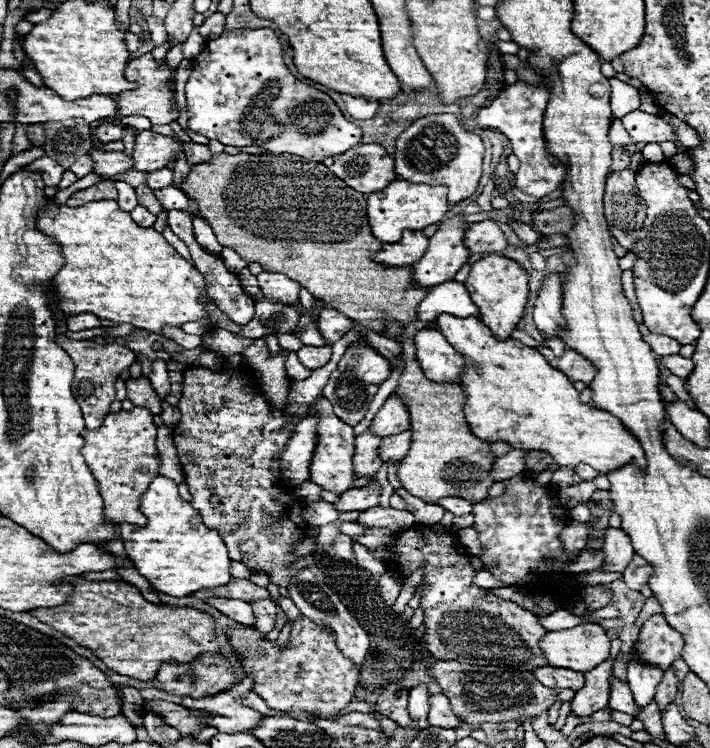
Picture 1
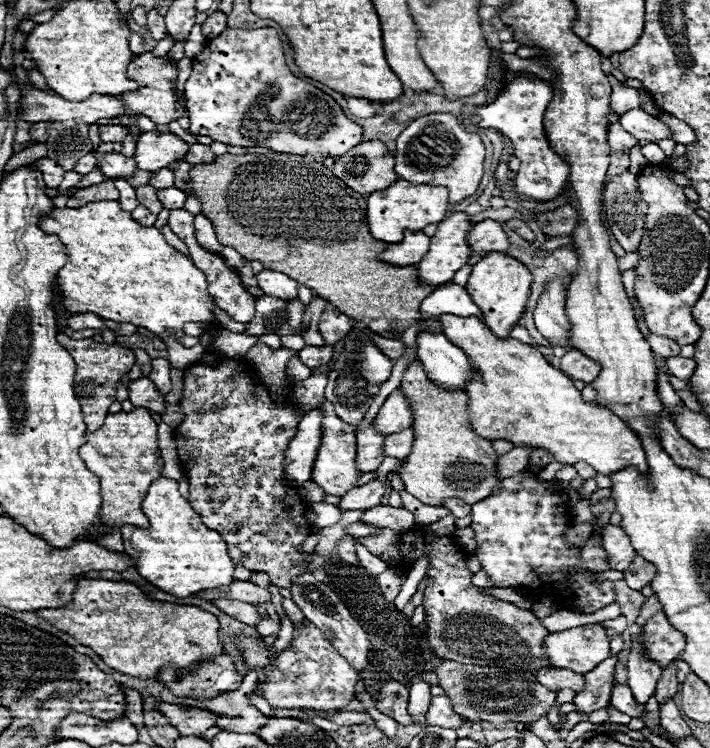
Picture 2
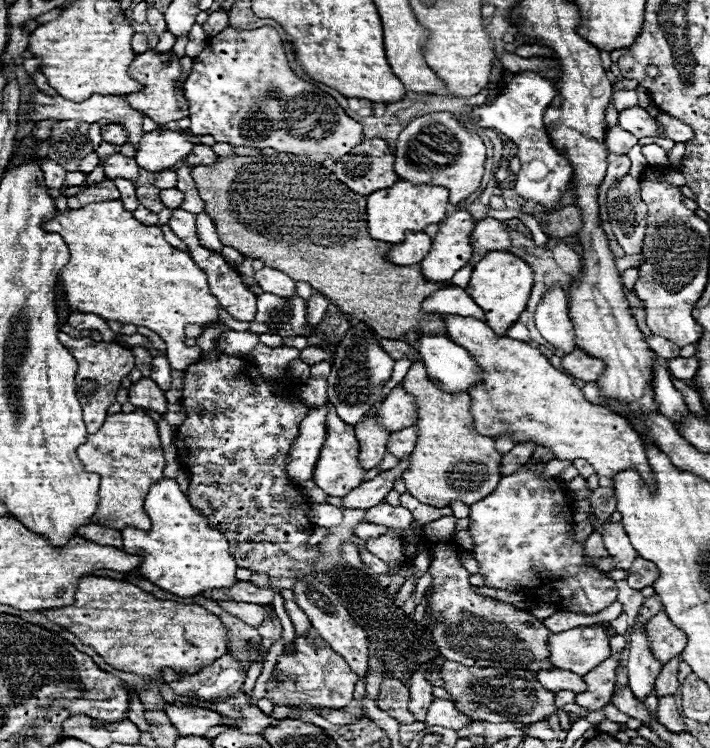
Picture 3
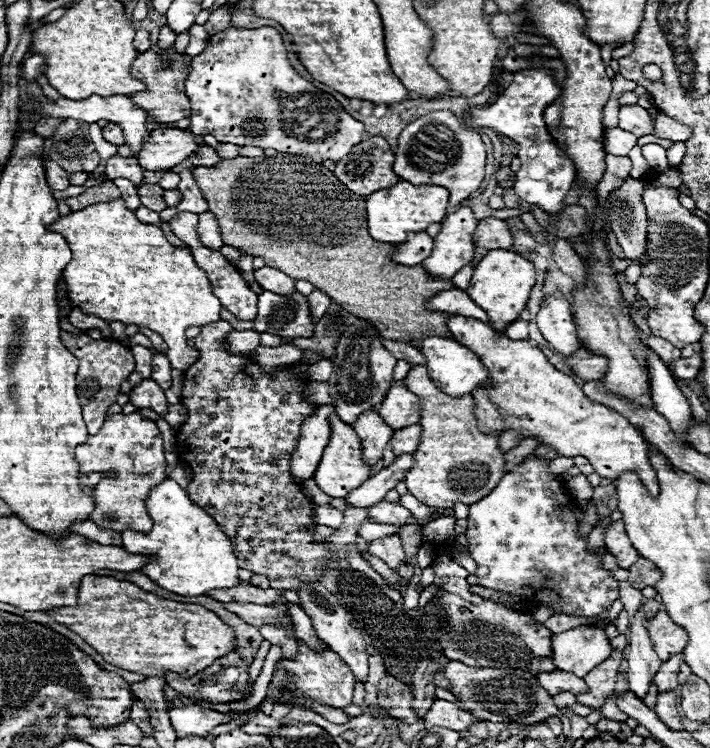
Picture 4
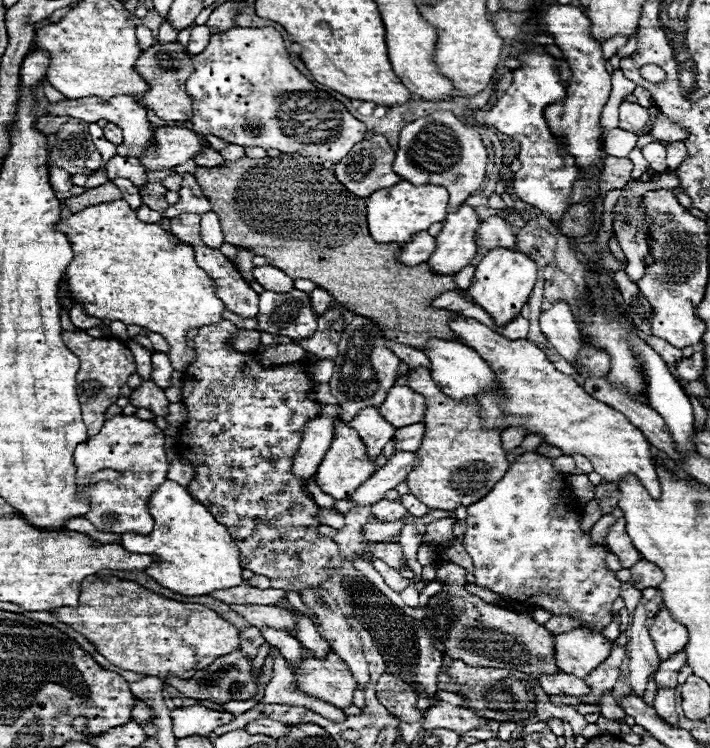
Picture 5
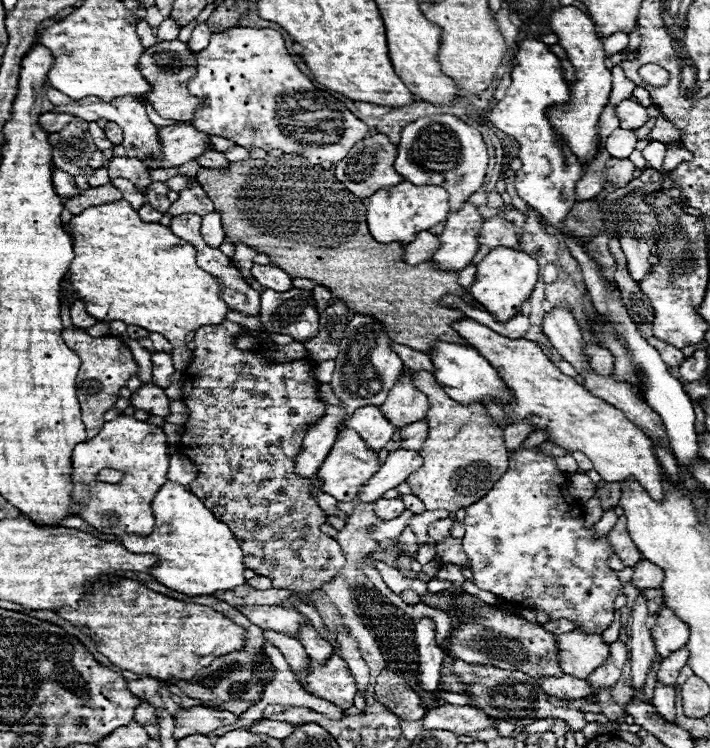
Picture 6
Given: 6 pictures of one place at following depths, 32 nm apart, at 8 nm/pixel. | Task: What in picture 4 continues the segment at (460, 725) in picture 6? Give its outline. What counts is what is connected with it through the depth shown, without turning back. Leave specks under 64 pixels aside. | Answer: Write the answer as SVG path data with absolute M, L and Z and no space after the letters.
M436 700L430 710L426 712L424 716L424 726L426 728L434 728L434 726L440 726L440 728L450 728L450 730L456 730L456 732L462 732L462 730L468 730L470 726L478 724L480 720L474 718L470 712L466 710L460 710L458 706L454 706L452 702L446 702L446 700Z

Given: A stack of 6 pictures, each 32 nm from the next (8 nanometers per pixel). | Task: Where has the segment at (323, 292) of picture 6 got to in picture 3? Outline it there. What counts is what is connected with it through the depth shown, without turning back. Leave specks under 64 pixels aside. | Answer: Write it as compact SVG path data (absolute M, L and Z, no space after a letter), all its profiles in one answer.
M314 292L308 298L308 320L310 320L312 326L320 324L320 320L324 318L328 306L330 306L330 300L326 300L326 296L322 296L320 292Z

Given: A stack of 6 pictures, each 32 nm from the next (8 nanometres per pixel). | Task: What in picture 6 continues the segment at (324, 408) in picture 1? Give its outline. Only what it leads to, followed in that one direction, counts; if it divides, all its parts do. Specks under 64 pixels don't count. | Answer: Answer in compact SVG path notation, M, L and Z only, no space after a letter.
M340 428L338 442L332 446L328 458L320 466L318 476L322 480L322 490L326 494L332 494L338 502L352 502L358 496L360 488L378 472L378 468L380 468L378 454L372 452L354 430Z

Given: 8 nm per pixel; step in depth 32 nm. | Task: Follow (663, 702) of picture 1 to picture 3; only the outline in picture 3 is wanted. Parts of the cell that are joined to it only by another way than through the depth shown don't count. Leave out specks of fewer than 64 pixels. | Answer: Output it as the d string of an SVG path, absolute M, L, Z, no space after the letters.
M674 656L668 664L662 666L658 678L656 678L656 692L658 696L666 696L666 694L676 694L678 690L678 680L676 680L676 674L678 674L678 664L682 662L682 656Z

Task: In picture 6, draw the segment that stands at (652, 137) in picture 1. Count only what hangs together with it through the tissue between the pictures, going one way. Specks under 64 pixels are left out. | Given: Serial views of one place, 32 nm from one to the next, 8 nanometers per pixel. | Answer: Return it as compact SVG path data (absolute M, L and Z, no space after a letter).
M622 100L616 106L616 116L620 118L620 128L624 128L624 130L638 130L648 120L646 108L632 100Z

